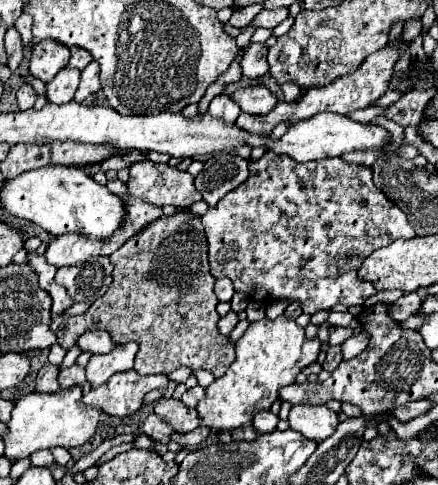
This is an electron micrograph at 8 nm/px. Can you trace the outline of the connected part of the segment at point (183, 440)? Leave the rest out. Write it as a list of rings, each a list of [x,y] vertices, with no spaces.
[[[197,428],[197,430],[189,432],[189,434],[177,434],[177,432],[173,432],[171,440],[175,440],[177,444],[181,444],[185,448],[185,446],[197,446],[197,444],[201,444],[207,434],[209,434],[207,428]]]

